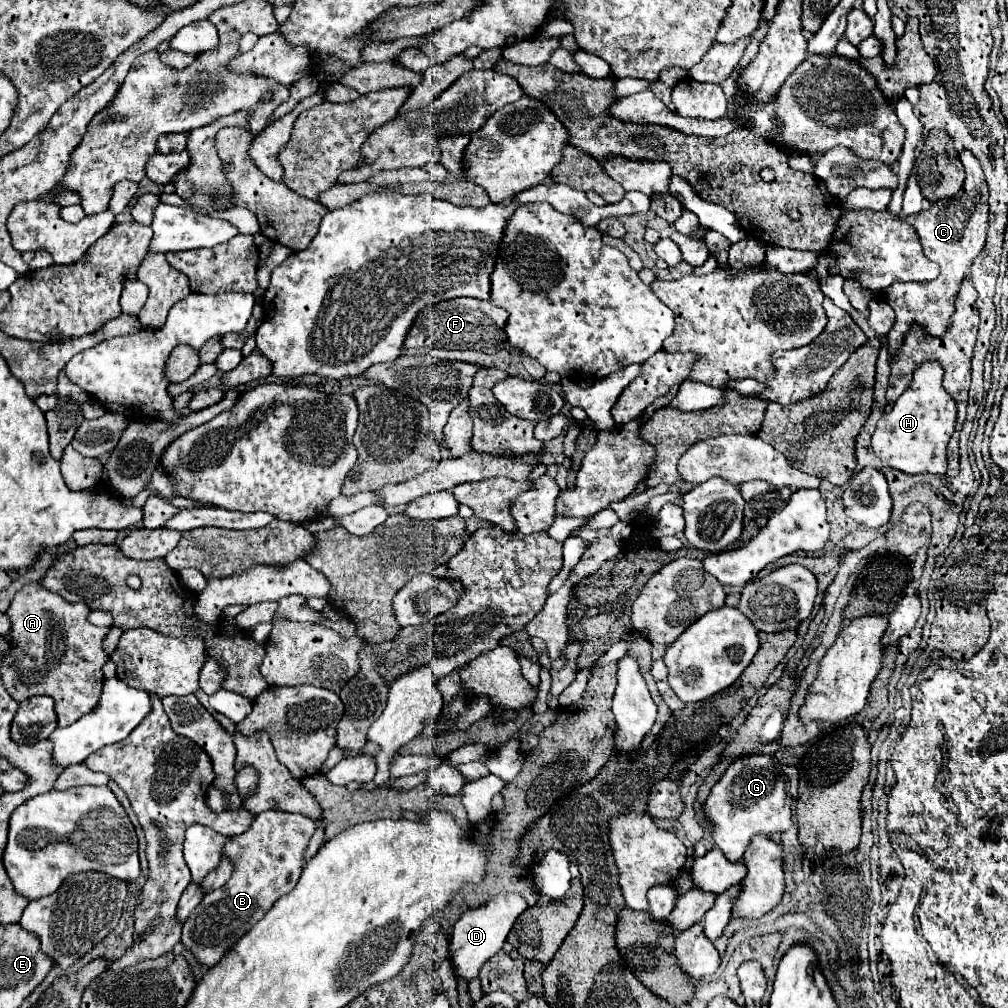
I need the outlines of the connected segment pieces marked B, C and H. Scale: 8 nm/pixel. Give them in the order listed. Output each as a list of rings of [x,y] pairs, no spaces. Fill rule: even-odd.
[[[266,810],[254,818],[246,832],[232,836],[224,844],[222,858],[228,858],[230,864],[234,864],[230,880],[222,888],[208,892],[182,924],[180,942],[194,952],[194,958],[202,966],[210,968],[218,964],[224,952],[270,910],[270,904],[296,886],[302,866],[306,864],[302,854],[314,830],[316,822],[302,814]]]
[[[966,148],[960,150],[960,160],[966,170],[966,180],[964,186],[960,188],[958,194],[952,198],[938,200],[930,206],[930,210],[906,216],[904,220],[912,224],[920,236],[924,254],[940,264],[940,276],[932,282],[896,282],[888,286],[884,292],[878,294],[880,300],[888,302],[896,310],[896,322],[892,330],[888,332],[888,350],[890,350],[890,360],[894,360],[894,354],[898,346],[902,344],[904,334],[908,332],[912,322],[918,322],[924,326],[924,330],[932,336],[940,336],[946,332],[948,320],[954,312],[954,302],[958,296],[960,282],[968,274],[972,262],[978,258],[978,254],[984,250],[986,242],[986,230],[988,230],[988,184],[984,180],[984,172],[980,168],[980,162],[972,152],[966,152]]]
[[[934,360],[920,364],[914,370],[910,386],[894,402],[892,410],[886,412],[878,420],[876,430],[872,434],[872,450],[890,468],[896,468],[906,474],[922,474],[922,472],[946,474],[946,446],[948,446],[948,440],[952,438],[952,434],[956,432],[956,400],[944,390],[942,376],[944,376],[944,368],[940,364],[936,364]]]

